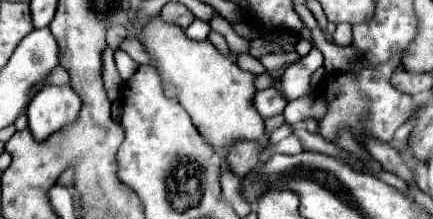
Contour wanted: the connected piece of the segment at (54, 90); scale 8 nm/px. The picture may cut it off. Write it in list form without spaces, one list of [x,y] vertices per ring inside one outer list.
[[[43,85],[29,103],[29,129],[35,139],[45,139],[55,129],[75,121],[81,101],[69,85]]]

